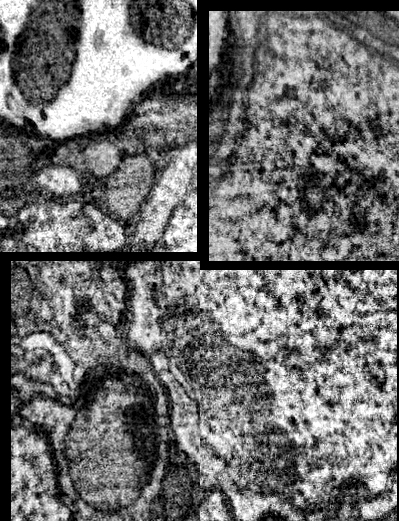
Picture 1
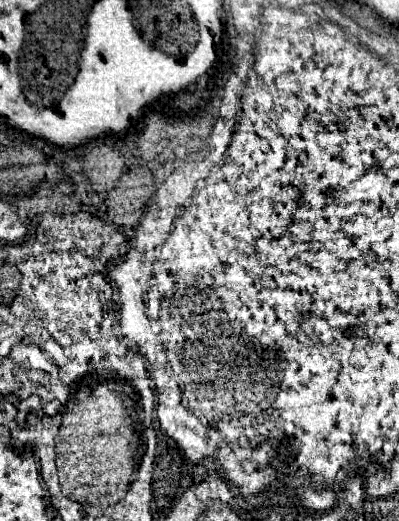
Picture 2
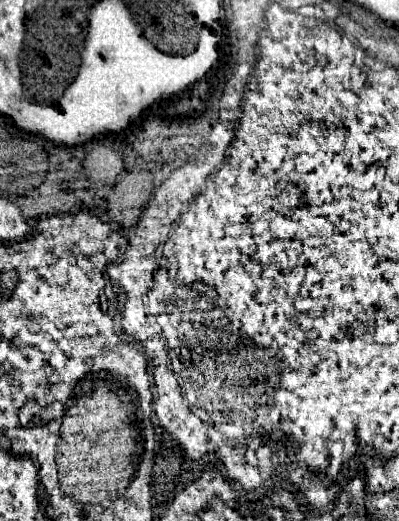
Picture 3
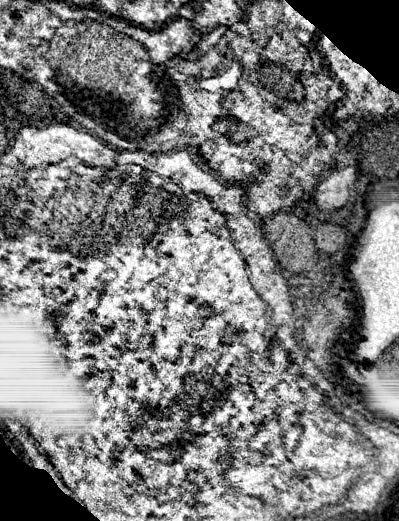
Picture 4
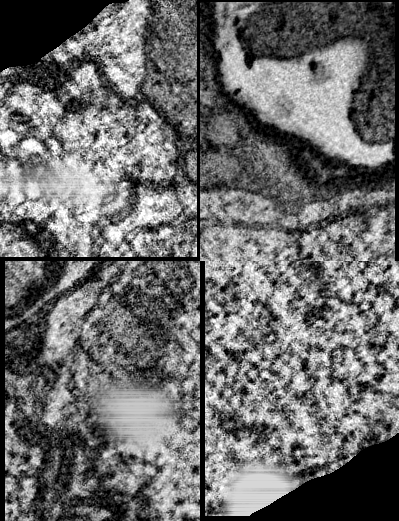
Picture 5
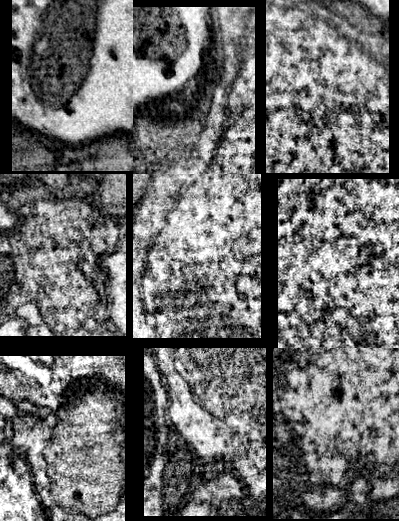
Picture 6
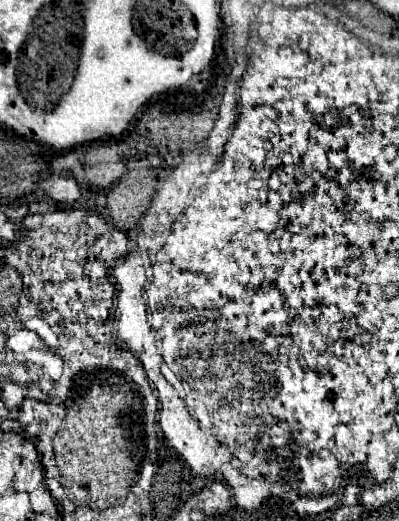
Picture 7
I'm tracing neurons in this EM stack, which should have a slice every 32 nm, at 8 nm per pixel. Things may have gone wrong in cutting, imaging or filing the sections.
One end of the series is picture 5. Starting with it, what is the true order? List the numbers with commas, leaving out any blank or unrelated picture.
5, 3, 2, 6, 7, 1, 4

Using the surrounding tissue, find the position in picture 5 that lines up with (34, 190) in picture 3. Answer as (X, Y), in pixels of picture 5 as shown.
(166, 79)

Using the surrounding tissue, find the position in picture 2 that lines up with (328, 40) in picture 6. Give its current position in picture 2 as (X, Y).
(339, 41)

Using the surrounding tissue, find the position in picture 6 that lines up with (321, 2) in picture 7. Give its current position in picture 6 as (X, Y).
(310, 1)

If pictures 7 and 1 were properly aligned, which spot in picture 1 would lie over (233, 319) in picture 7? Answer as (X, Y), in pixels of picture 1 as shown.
(230, 328)

